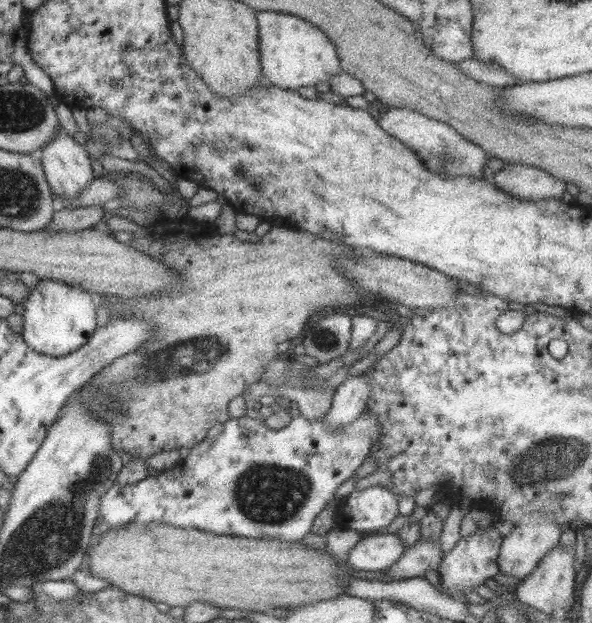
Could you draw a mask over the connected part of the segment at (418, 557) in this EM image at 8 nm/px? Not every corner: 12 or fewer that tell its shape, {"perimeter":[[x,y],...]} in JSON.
{"perimeter":[[418,539],[384,568],[394,579],[422,577],[442,560],[437,541]]}

